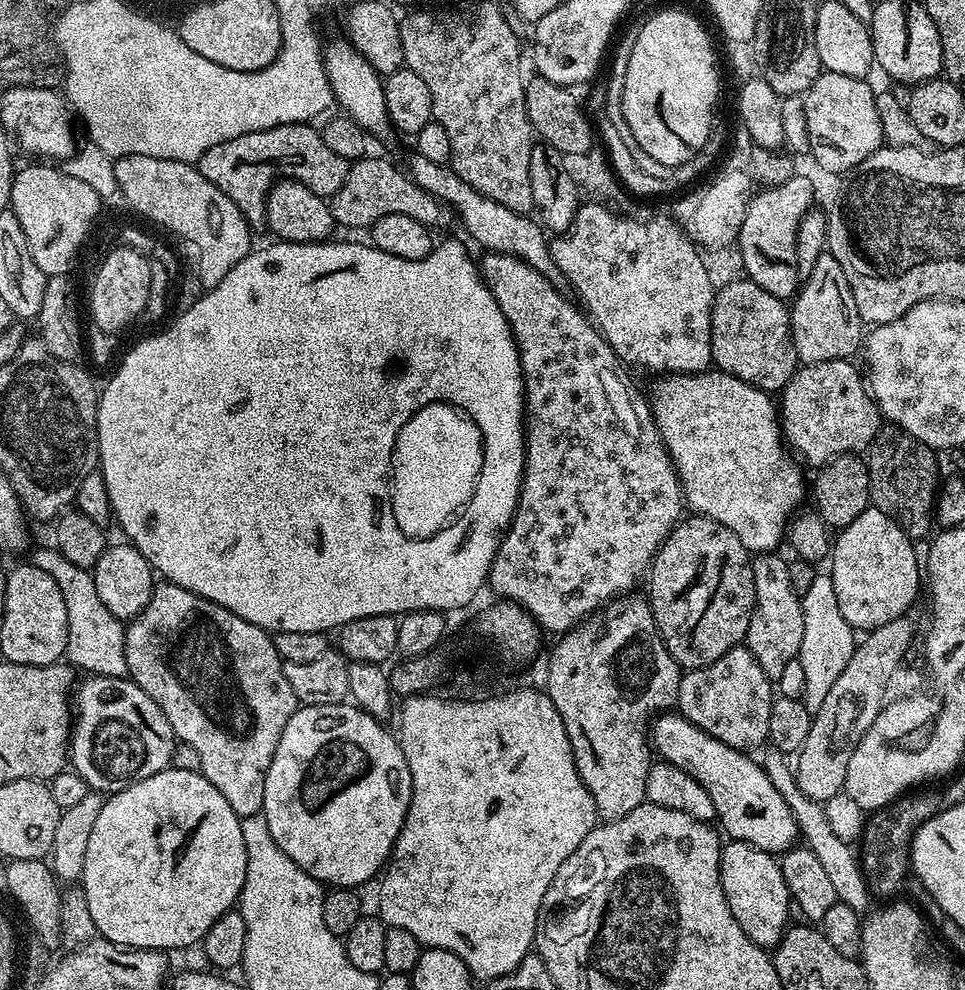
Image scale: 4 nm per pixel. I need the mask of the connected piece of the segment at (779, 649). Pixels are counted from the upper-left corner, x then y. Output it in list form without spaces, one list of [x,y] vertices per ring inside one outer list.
[[[775,551],[762,552],[752,556],[754,574],[754,610],[746,637],[746,647],[752,651],[758,666],[775,682],[786,667],[786,662],[797,659],[802,646],[801,595],[790,582],[789,561],[783,560]]]

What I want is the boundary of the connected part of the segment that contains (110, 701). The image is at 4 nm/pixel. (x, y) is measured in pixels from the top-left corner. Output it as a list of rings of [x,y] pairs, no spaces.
[[[99,674],[79,681],[74,692],[74,727],[70,737],[70,768],[87,782],[89,789],[101,794],[120,792],[142,778],[163,772],[172,763],[172,751],[178,743],[174,730],[162,710],[131,678]]]

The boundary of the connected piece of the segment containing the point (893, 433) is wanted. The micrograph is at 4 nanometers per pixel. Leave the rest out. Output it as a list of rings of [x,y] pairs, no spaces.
[[[895,426],[881,427],[866,449],[871,507],[882,510],[907,536],[919,538],[934,528],[934,505],[938,491],[937,453]]]

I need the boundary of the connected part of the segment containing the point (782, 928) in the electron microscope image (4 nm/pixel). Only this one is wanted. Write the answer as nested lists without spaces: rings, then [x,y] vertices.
[[[741,840],[725,843],[720,849],[720,877],[726,902],[742,930],[765,950],[775,949],[789,927],[790,897],[786,878],[782,878],[779,859]]]

